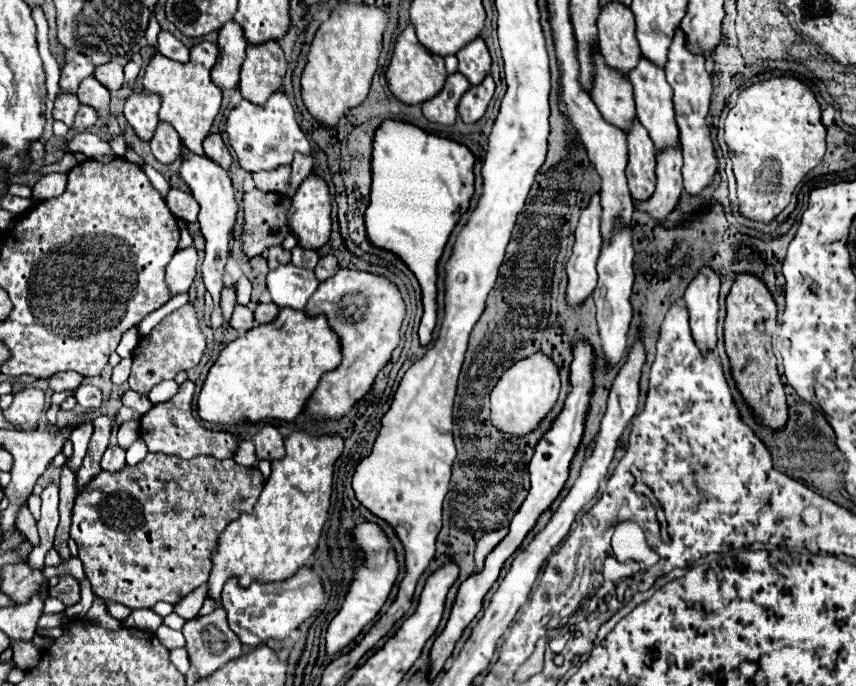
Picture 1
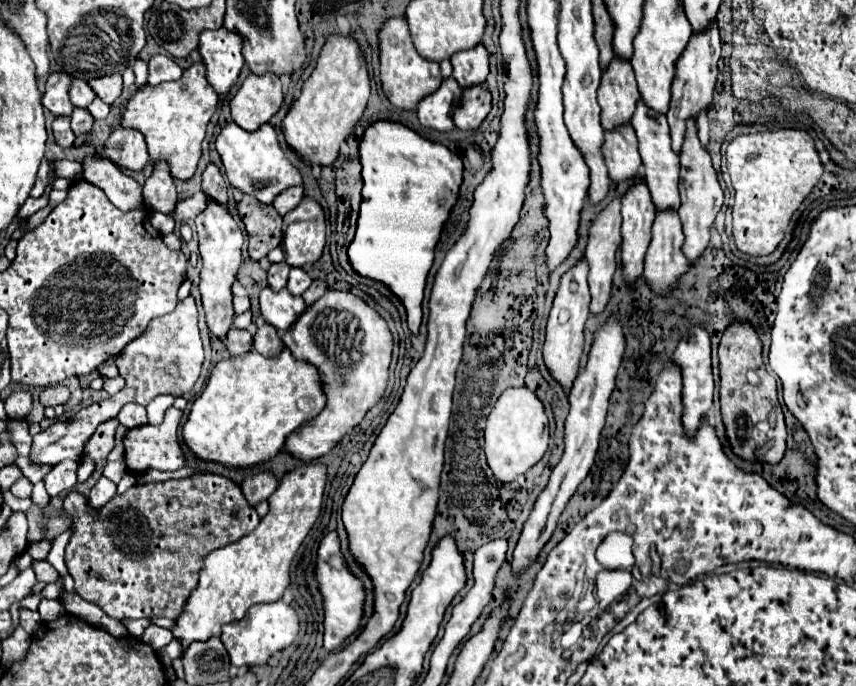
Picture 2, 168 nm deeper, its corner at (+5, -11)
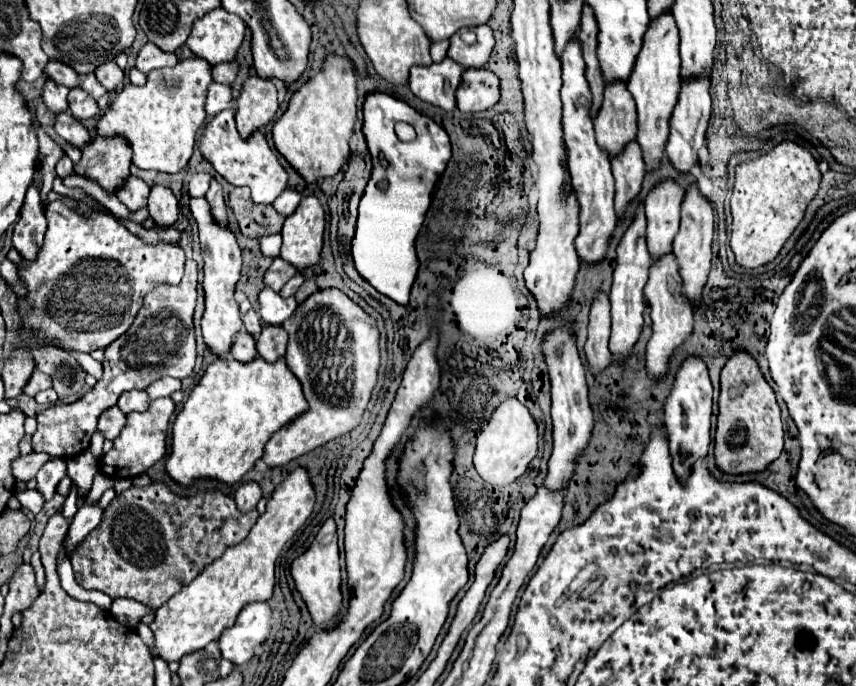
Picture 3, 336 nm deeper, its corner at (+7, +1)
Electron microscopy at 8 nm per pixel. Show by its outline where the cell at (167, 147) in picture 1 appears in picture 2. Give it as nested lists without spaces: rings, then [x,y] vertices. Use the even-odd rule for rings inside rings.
[[[159,164],[159,168],[153,170],[151,178],[147,178],[143,186],[143,196],[151,212],[171,214],[175,210],[177,192],[175,192],[171,174],[167,172],[167,164]]]

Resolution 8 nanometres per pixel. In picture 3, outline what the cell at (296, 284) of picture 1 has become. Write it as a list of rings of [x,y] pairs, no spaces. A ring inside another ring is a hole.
[[[265,286],[259,294],[259,314],[263,318],[265,324],[273,324],[279,326],[283,324],[297,308],[295,298],[283,298],[279,296],[279,292],[273,292],[269,286]]]

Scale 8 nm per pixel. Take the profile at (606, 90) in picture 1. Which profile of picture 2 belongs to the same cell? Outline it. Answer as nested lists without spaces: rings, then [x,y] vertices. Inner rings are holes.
[[[623,128],[623,132],[611,132],[611,136],[605,134],[603,154],[605,164],[609,168],[609,178],[615,184],[635,178],[639,166],[643,164],[637,150],[637,136],[633,128]]]

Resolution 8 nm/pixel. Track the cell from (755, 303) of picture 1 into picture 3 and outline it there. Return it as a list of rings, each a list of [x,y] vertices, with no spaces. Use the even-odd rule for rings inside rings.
[[[733,350],[721,370],[721,396],[715,434],[715,460],[723,472],[761,472],[783,450],[783,422],[775,392],[765,380],[757,360],[745,350]]]

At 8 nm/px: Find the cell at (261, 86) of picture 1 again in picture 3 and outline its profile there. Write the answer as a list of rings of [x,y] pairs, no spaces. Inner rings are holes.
[[[249,76],[237,96],[237,112],[235,122],[237,130],[243,138],[251,132],[263,128],[277,112],[277,88],[271,80]]]

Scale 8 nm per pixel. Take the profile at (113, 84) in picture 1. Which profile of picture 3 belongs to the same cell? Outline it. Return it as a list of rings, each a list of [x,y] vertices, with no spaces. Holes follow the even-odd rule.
[[[105,62],[105,64],[101,64],[101,68],[97,68],[93,74],[95,74],[97,80],[107,88],[107,92],[111,92],[111,90],[115,90],[117,86],[121,86],[121,82],[123,82],[123,78],[125,78],[123,70],[121,70],[115,62]]]

